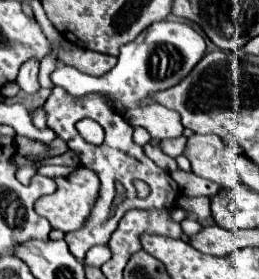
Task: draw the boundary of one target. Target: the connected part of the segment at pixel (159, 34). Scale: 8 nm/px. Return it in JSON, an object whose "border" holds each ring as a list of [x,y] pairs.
{"border":[[[156,21],[148,29],[144,29],[132,43],[120,49],[116,67],[108,71],[106,75],[92,77],[92,75],[80,73],[74,67],[60,63],[52,71],[50,79],[54,85],[64,87],[70,95],[102,91],[110,95],[124,109],[134,109],[134,107],[142,107],[144,101],[150,99],[152,93],[178,85],[196,67],[204,51],[206,51],[206,43],[202,35],[198,35],[190,25],[178,23],[178,21]]]}

